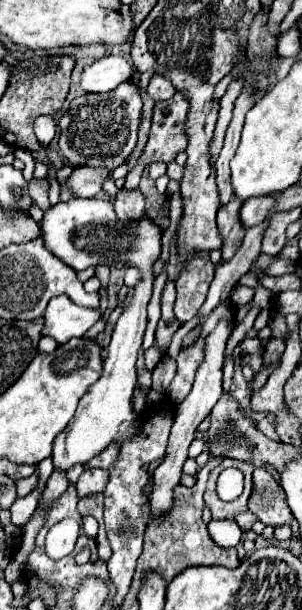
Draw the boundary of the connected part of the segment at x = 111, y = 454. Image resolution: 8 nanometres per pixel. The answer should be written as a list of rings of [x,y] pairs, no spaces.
[[[115,442],[110,444],[101,454],[91,459],[87,466],[89,468],[108,469],[108,466],[116,460],[120,450],[120,443]]]

